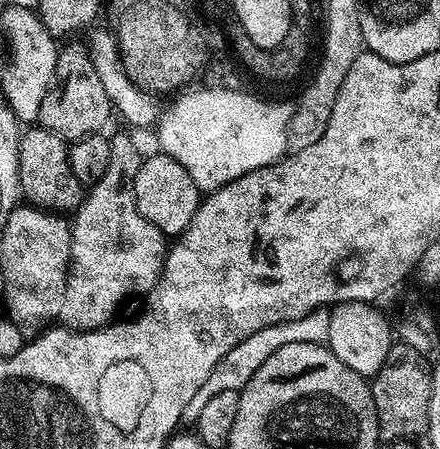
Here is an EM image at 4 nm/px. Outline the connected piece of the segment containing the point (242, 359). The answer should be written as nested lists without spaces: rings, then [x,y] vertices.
[[[316,308],[310,314],[306,314],[294,322],[266,326],[266,330],[258,330],[258,334],[250,334],[250,338],[246,338],[246,342],[238,342],[238,346],[234,346],[234,350],[230,350],[230,354],[226,354],[226,358],[222,358],[222,362],[218,362],[218,366],[214,366],[210,378],[206,378],[206,382],[202,382],[198,394],[194,394],[194,398],[190,398],[190,403],[184,411],[183,423],[188,426],[195,425],[206,402],[210,402],[210,398],[218,398],[218,394],[224,393],[225,390],[239,392],[246,386],[246,382],[250,378],[254,378],[254,370],[258,370],[258,366],[262,366],[262,362],[266,362],[266,358],[270,358],[270,354],[282,350],[282,346],[290,346],[290,342],[324,344],[329,334],[330,311],[328,308]]]

